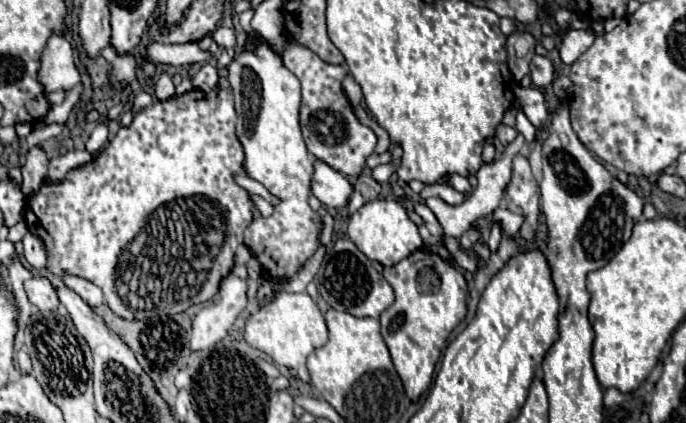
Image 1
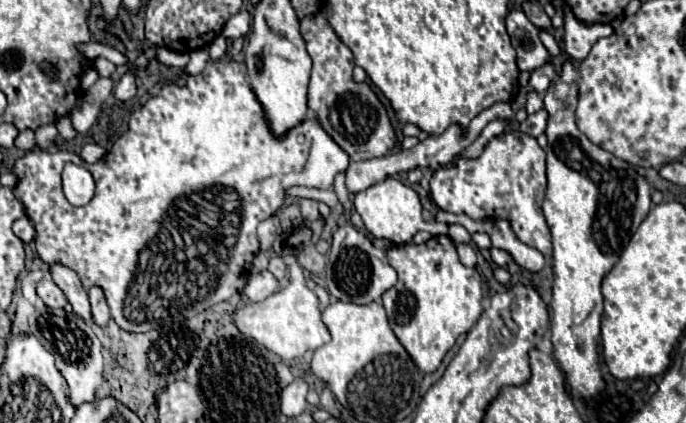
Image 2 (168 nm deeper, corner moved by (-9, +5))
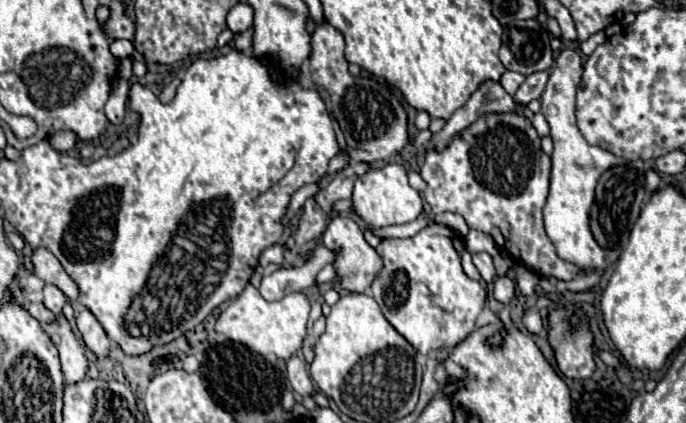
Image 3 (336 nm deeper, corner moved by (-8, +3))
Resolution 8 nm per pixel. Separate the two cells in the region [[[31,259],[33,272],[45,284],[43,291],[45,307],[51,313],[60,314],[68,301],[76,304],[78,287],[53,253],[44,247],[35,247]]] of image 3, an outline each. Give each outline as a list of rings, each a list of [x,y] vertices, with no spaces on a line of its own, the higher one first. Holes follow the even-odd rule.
[[[35,247],[31,259],[36,277],[41,279],[44,284],[56,285],[71,303],[76,304],[78,287],[53,253],[44,247]]]
[[[45,284],[44,286],[44,305],[51,313],[60,314],[62,307],[68,303],[68,297],[56,287],[56,285]]]

